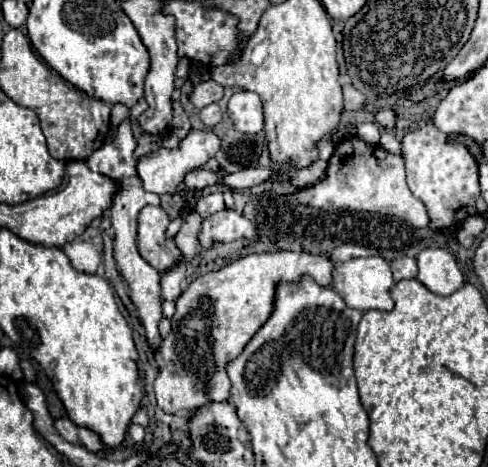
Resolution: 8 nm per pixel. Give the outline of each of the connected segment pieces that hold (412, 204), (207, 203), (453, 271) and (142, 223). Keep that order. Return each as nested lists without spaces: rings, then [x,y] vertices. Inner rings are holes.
[[[357,136],[347,138],[335,150],[335,154],[329,160],[327,178],[293,196],[285,196],[285,200],[293,204],[309,204],[313,208],[323,208],[327,212],[333,212],[337,208],[349,208],[373,214],[387,214],[407,220],[415,228],[425,228],[429,224],[425,204],[419,198],[415,198],[407,186],[403,158],[385,152],[381,146],[371,146],[359,140]]]
[[[217,190],[217,192],[211,192],[211,194],[205,194],[197,200],[197,204],[193,206],[195,212],[199,212],[203,218],[219,212],[225,208],[225,202],[223,202],[223,192]]]
[[[425,248],[417,256],[417,264],[419,264],[417,280],[425,284],[433,294],[447,296],[465,284],[463,272],[459,270],[455,256],[449,254],[447,250]]]
[[[145,206],[139,212],[137,248],[139,248],[139,254],[157,272],[169,270],[173,264],[179,262],[179,256],[181,256],[181,252],[175,248],[173,240],[165,238],[167,226],[169,226],[169,218],[163,208]]]

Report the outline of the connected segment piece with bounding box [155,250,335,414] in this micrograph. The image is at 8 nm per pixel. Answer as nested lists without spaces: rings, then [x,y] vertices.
[[[277,250],[277,252],[263,252],[263,254],[249,254],[239,258],[237,262],[227,264],[217,272],[203,274],[195,278],[187,290],[181,292],[177,300],[177,310],[171,318],[171,334],[161,344],[161,358],[165,366],[161,368],[155,380],[155,394],[157,404],[169,412],[177,414],[181,410],[197,410],[211,402],[225,402],[229,400],[229,376],[227,364],[237,358],[247,342],[257,334],[257,330],[267,322],[275,306],[275,290],[283,282],[299,282],[301,276],[311,276],[319,286],[331,286],[331,272],[335,264],[327,254],[311,254],[311,252],[291,252],[291,250]]]

